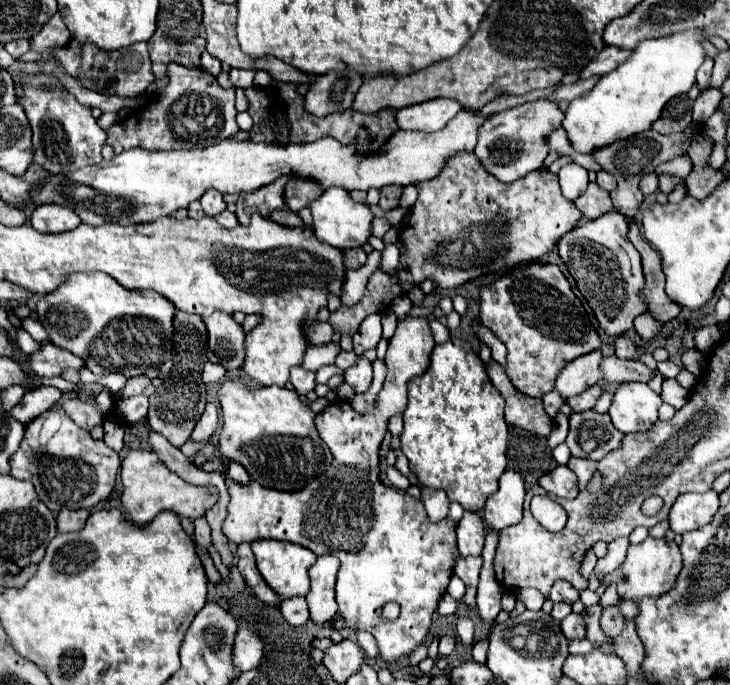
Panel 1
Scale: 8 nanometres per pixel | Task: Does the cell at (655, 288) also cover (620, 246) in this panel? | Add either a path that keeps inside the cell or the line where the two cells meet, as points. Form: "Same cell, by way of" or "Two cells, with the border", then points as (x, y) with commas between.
Two cells, with the border (630, 219), (628, 237), (642, 258), (642, 271), (645, 283), (640, 291), (640, 297), (646, 304), (646, 311)

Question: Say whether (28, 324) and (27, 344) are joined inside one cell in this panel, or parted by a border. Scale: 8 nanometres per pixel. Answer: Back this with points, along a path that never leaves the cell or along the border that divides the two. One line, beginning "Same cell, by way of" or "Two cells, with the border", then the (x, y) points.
Two cells, with the border (23, 328), (27, 332), (29, 332), (33, 340), (36, 340), (37, 342), (41, 343)

